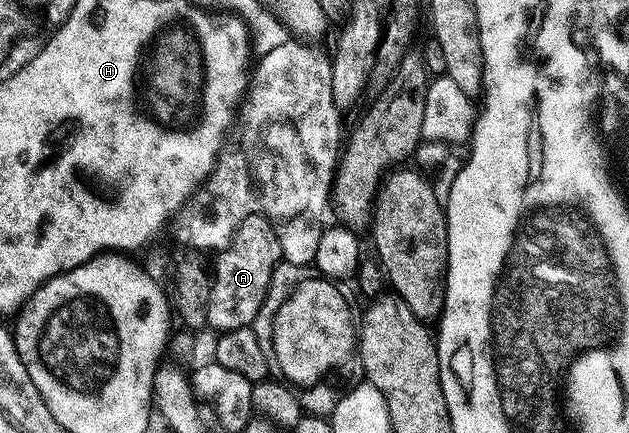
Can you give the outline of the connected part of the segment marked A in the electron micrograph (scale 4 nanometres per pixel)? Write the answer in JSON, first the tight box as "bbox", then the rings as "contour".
{"bbox":[206,215,284,332],"contour":[[[260,215],[245,218],[238,225],[238,231],[230,241],[228,249],[221,251],[217,258],[218,263],[213,263],[212,266],[206,321],[211,327],[214,325],[215,331],[218,332],[251,327],[260,312],[261,305],[265,303],[274,266],[284,258],[282,238],[275,223]]]}

